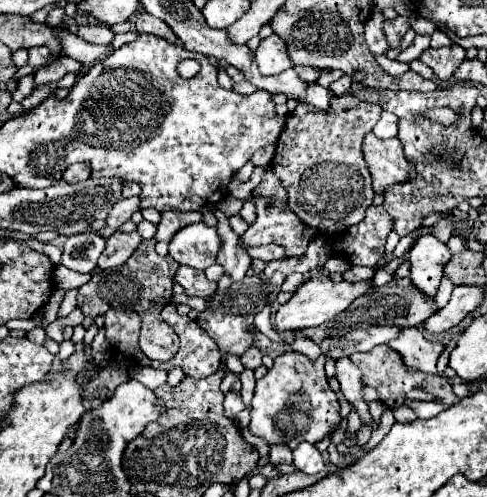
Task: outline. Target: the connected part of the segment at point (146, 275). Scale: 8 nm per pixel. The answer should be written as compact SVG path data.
M143 240L141 246L133 252L133 258L125 266L119 266L117 270L105 270L99 274L93 274L87 284L79 288L77 294L77 308L85 316L99 316L107 310L133 310L141 316L141 350L147 358L167 362L177 354L179 338L177 334L161 322L161 310L165 304L171 302L173 294L173 276L179 268L177 262L173 262L169 256L159 256L155 252L157 240Z

